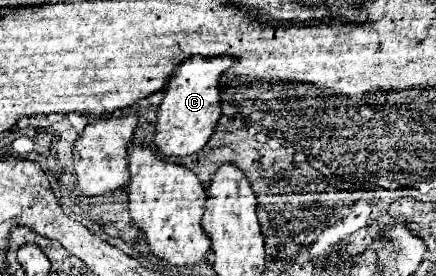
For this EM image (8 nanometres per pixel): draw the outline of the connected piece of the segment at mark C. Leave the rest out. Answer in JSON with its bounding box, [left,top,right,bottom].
[155,55,231,157]

